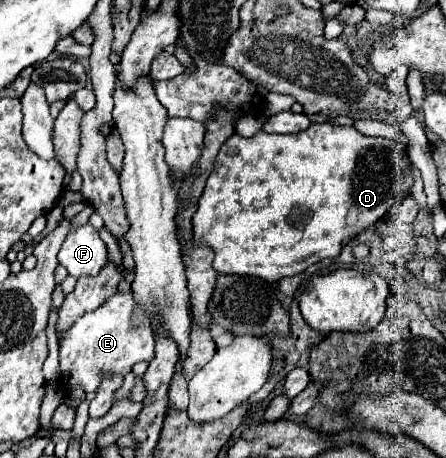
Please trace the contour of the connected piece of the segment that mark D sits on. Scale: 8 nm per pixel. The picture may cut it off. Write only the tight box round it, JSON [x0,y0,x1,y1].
[193,124,413,282]

